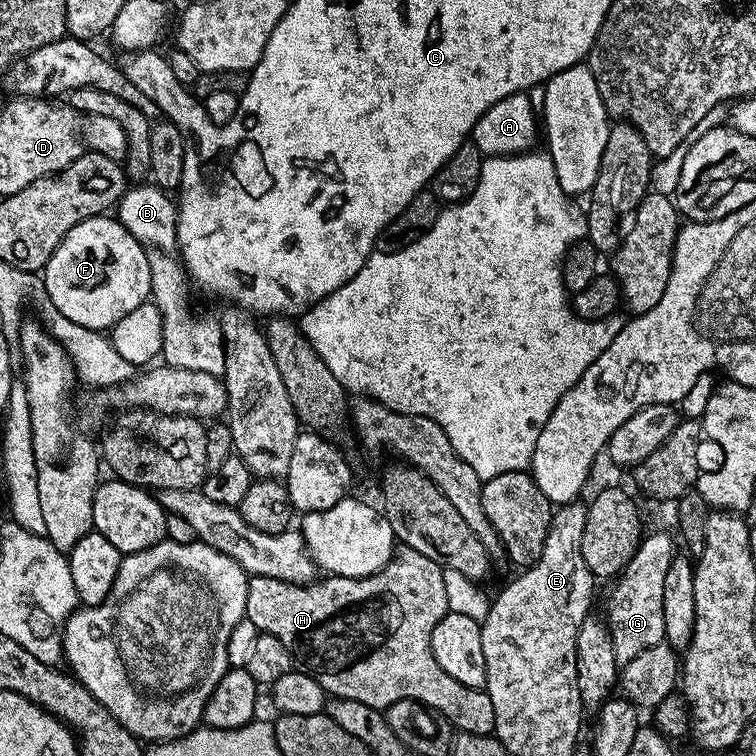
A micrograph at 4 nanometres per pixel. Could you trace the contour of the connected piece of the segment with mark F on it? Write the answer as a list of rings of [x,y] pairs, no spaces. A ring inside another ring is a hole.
[[[101,214],[90,218],[86,222],[78,222],[66,238],[54,250],[48,260],[48,265],[42,270],[44,289],[54,302],[56,309],[70,322],[78,322],[78,326],[86,326],[95,332],[110,330],[126,314],[147,301],[150,296],[150,262],[145,245],[139,244],[123,226],[119,219],[111,215]]]

